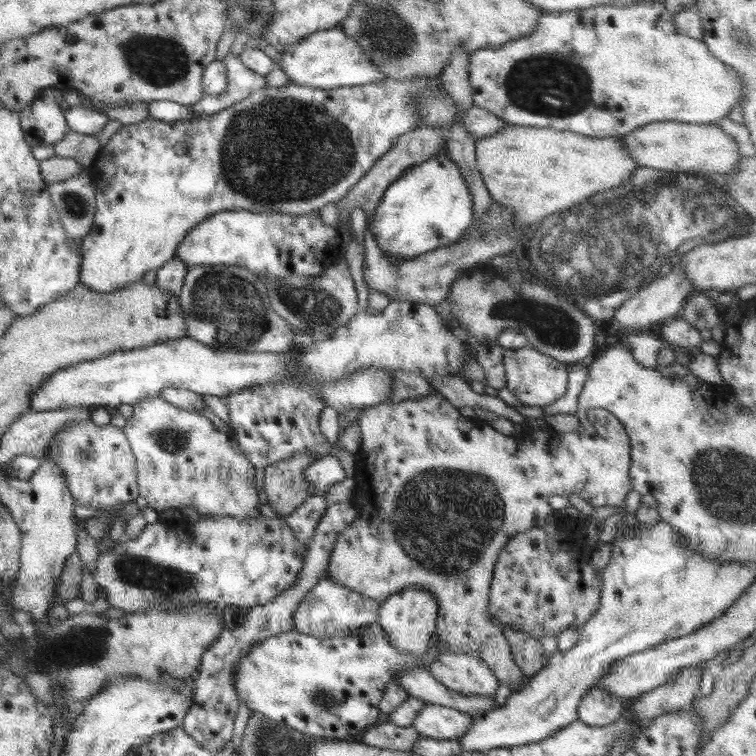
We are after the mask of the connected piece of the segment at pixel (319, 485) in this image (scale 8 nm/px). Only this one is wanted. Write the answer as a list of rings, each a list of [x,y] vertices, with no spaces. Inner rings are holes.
[[[327,454],[303,470],[309,494],[323,496],[336,482],[348,481],[338,458]]]

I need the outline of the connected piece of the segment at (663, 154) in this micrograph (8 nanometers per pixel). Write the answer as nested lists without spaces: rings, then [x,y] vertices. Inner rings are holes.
[[[662,121],[650,123],[619,137],[627,153],[639,164],[669,171],[704,171],[718,175],[733,173],[744,157],[736,141],[715,123]]]

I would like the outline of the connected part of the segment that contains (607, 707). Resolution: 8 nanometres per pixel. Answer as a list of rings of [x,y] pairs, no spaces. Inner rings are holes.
[[[594,686],[582,697],[577,719],[588,726],[602,727],[620,719],[626,708],[627,703],[622,699]]]

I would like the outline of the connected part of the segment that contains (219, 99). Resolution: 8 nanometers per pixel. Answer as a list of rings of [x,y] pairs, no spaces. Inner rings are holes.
[[[228,53],[223,60],[227,68],[228,86],[219,95],[204,95],[193,105],[193,116],[208,116],[220,112],[240,100],[250,96],[254,91],[268,87],[265,77],[250,70],[239,57]]]

